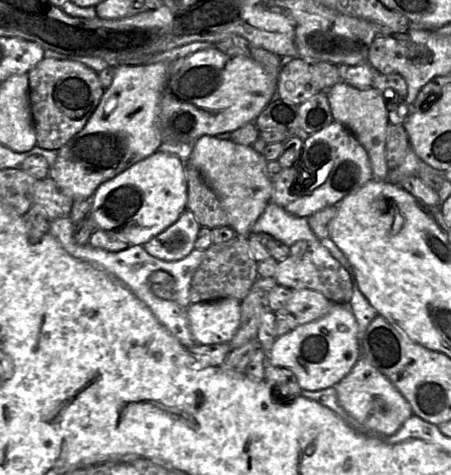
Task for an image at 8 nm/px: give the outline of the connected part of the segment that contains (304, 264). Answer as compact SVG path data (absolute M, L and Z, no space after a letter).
M321 240L308 242L308 250L301 257L289 256L278 262L274 275L278 285L290 289L310 289L320 292L335 304L348 304L352 298L353 287L347 270L336 260Z

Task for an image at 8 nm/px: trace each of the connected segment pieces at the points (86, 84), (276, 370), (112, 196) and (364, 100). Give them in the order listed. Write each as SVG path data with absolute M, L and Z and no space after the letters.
M44 58L28 72L29 101L36 133L36 145L59 150L87 123L105 89L98 73L79 62Z
M267 361L265 382L270 388L272 398L280 405L292 404L300 397L302 389L295 374L284 367L277 367Z
M156 151L147 158L135 163L114 178L102 183L91 197L89 217L95 229L112 233L131 245L144 245L175 223L187 209L188 186L186 164L176 155Z
M339 83L332 87L327 94L334 121L344 125L368 153L373 179L386 180L389 173L386 161L386 138L389 122L386 101L381 93L375 88L359 89L346 83Z

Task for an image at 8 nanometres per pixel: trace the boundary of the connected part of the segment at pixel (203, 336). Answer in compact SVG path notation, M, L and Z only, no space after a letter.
M224 298L190 304L187 319L197 344L229 343L236 334L241 317L241 302Z

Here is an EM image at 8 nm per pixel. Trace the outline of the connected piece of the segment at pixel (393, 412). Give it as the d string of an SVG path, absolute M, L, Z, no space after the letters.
M365 356L359 358L350 373L334 388L341 407L372 432L391 436L413 415L410 404L402 394Z

